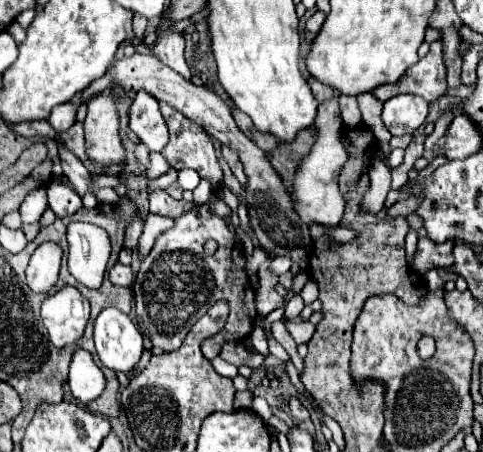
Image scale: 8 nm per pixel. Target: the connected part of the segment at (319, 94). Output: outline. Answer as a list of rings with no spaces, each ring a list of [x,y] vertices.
[[[310,79],[310,89],[312,89],[312,95],[316,97],[318,103],[322,103],[324,99],[332,99],[336,97],[336,91],[332,87],[324,87],[324,83],[318,83],[316,79]]]

